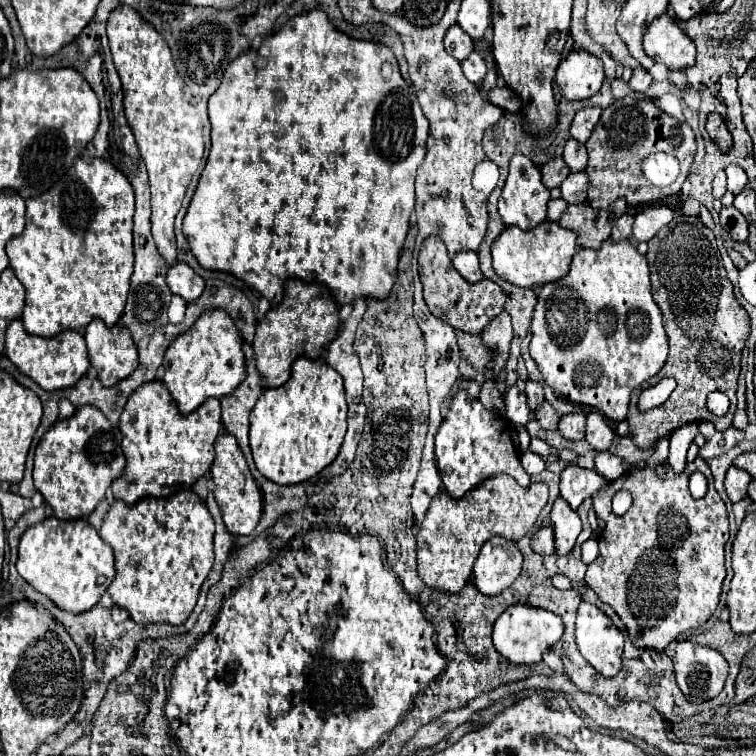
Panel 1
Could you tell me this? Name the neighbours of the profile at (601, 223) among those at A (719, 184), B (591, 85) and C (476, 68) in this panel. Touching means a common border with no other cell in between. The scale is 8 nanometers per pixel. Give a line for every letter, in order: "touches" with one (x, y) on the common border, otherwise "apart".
A: apart
B: apart
C: apart

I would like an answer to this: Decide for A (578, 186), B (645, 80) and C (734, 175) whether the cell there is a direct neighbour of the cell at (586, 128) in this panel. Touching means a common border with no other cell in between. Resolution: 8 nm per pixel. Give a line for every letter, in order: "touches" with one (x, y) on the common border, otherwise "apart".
A: apart
B: apart
C: apart

